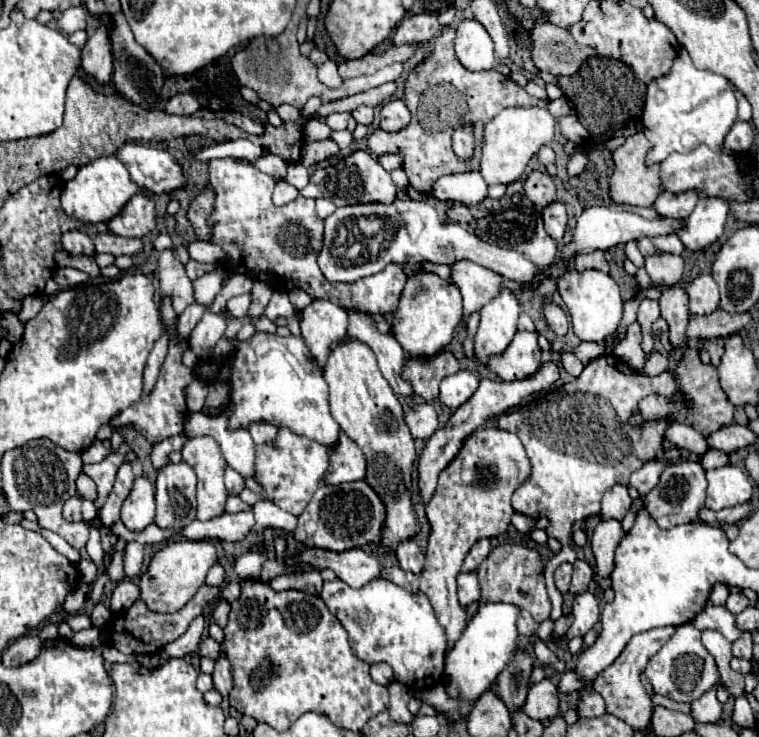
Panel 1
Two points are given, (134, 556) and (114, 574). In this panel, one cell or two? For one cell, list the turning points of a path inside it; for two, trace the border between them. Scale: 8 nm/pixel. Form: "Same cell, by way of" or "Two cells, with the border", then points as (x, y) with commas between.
Two cells, with the border (127, 578), (125, 569), (123, 568), (123, 552), (125, 548), (128, 546), (128, 543)

